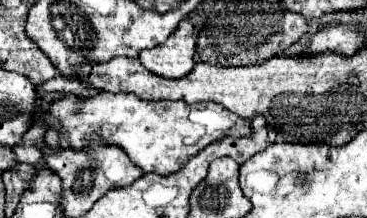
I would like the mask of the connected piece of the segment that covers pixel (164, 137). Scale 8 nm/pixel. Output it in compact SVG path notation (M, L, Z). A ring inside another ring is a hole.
M97 93L95 97L89 99L81 99L81 97L65 97L61 101L55 101L49 109L49 113L35 113L35 119L47 119L51 129L59 131L63 129L63 133L71 139L71 149L83 149L87 145L89 139L99 139L105 143L115 143L121 149L127 149L129 159L141 167L145 173L157 173L157 175L171 175L175 171L179 171L189 157L197 155L199 151L203 151L209 143L221 139L221 137L249 137L251 135L251 123L247 119L241 119L239 115L231 113L229 109L225 109L219 103L195 103L195 105L187 105L185 101L155 101L155 103L145 103L145 101L137 101L135 95L127 95L127 93Z

